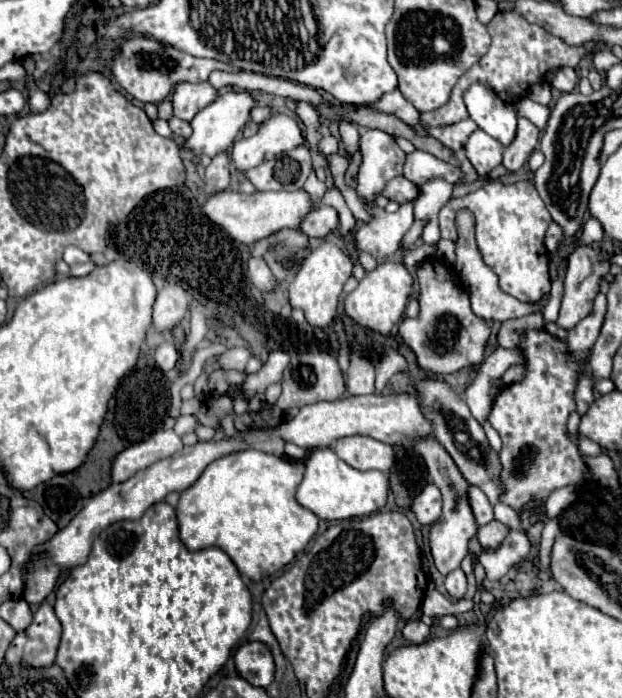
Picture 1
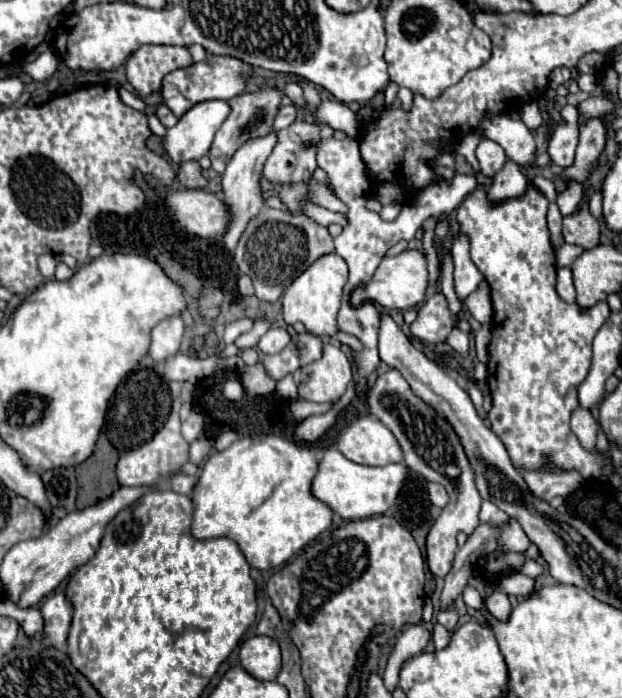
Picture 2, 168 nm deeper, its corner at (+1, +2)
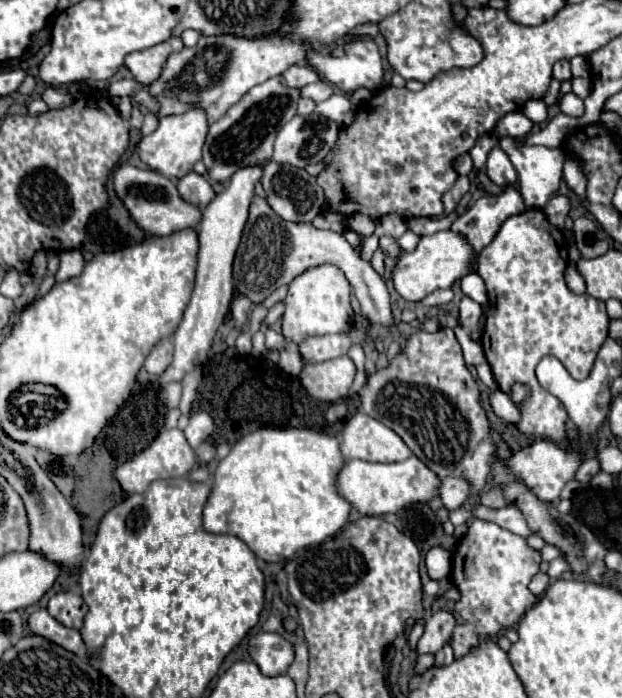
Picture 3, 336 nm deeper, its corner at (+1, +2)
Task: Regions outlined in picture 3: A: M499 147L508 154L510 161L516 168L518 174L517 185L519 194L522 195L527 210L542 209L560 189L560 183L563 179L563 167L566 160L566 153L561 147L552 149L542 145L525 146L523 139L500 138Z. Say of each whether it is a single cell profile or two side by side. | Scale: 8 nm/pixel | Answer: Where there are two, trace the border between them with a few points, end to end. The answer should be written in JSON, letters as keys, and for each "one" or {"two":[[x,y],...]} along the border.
{"A":"one"}

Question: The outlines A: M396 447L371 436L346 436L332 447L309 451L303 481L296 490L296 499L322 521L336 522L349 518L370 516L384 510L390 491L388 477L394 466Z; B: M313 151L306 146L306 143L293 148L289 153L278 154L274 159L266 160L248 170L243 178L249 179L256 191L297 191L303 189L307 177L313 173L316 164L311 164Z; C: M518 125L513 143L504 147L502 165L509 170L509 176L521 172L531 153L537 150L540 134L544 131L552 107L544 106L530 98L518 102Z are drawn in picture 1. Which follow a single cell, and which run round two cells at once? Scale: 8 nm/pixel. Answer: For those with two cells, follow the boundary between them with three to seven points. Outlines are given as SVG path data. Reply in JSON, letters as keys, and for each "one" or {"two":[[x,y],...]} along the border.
{"A":{"two":[[332,447],[345,462],[356,469],[379,469],[388,474]]},"B":"one","C":{"two":[[518,117],[529,118],[541,131]]}}

